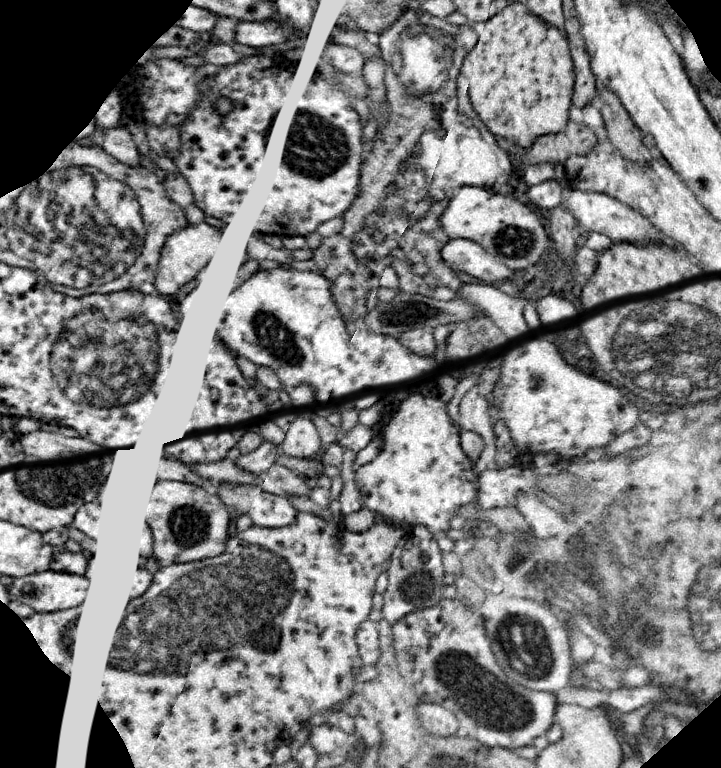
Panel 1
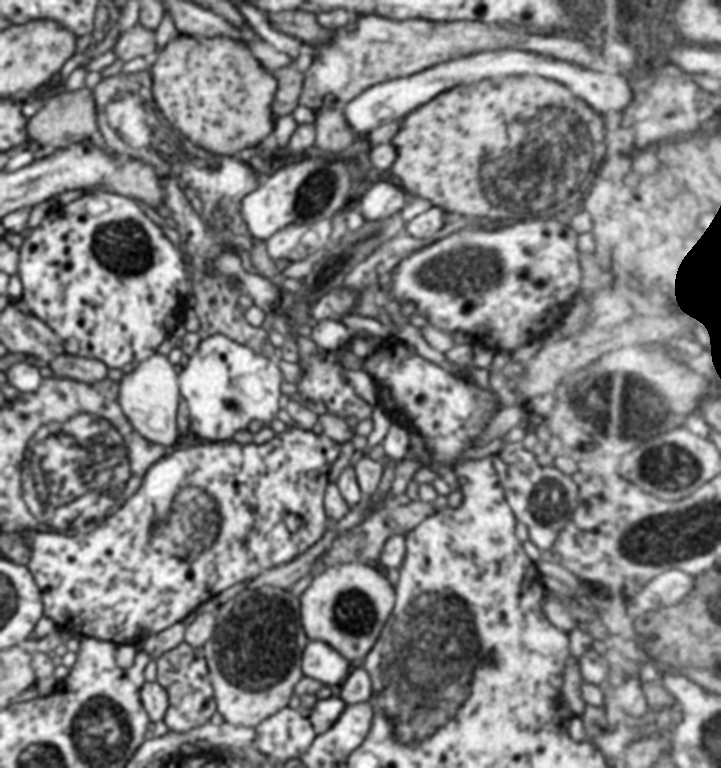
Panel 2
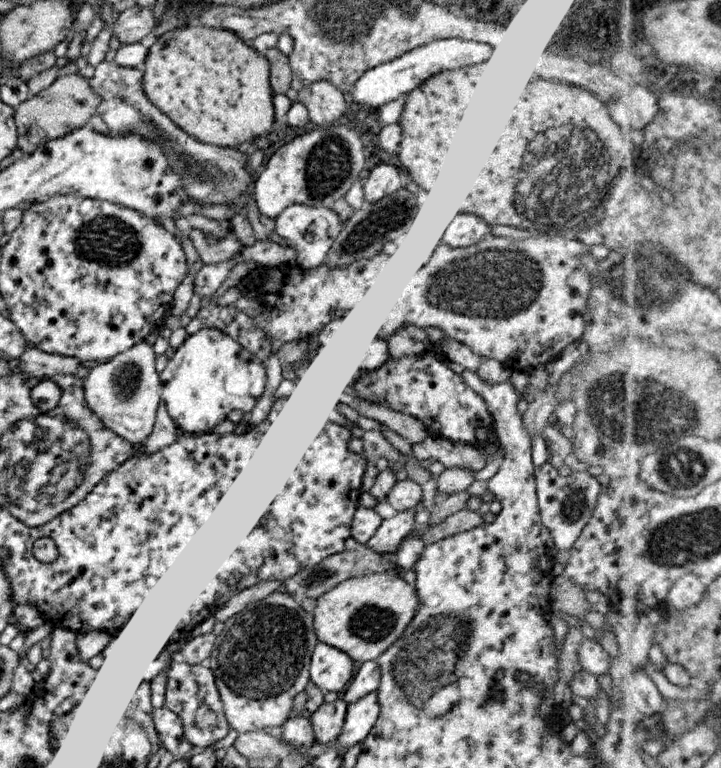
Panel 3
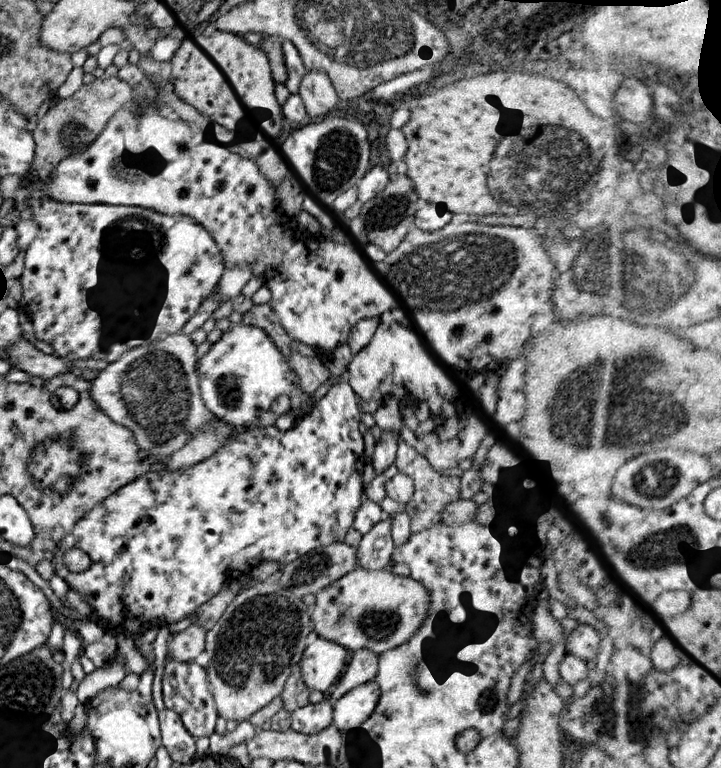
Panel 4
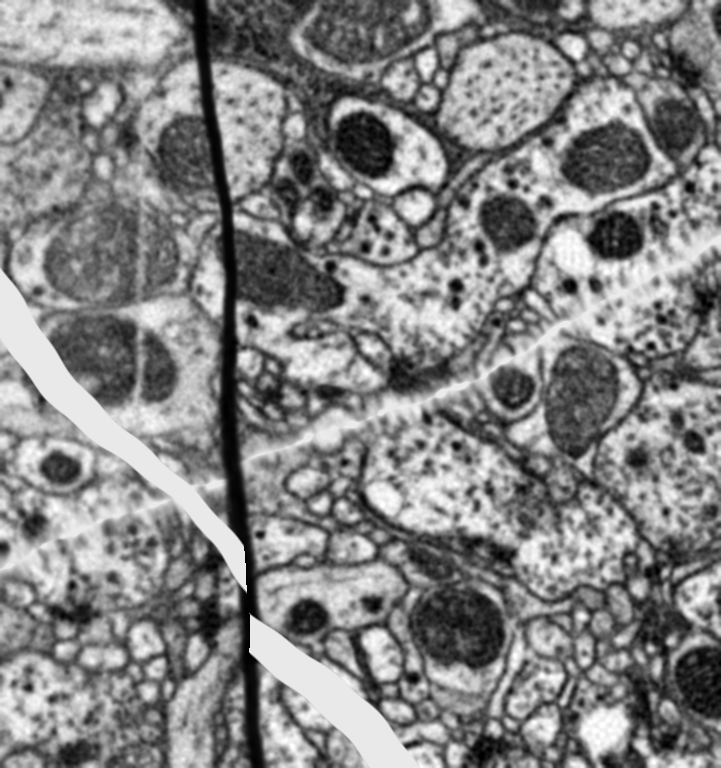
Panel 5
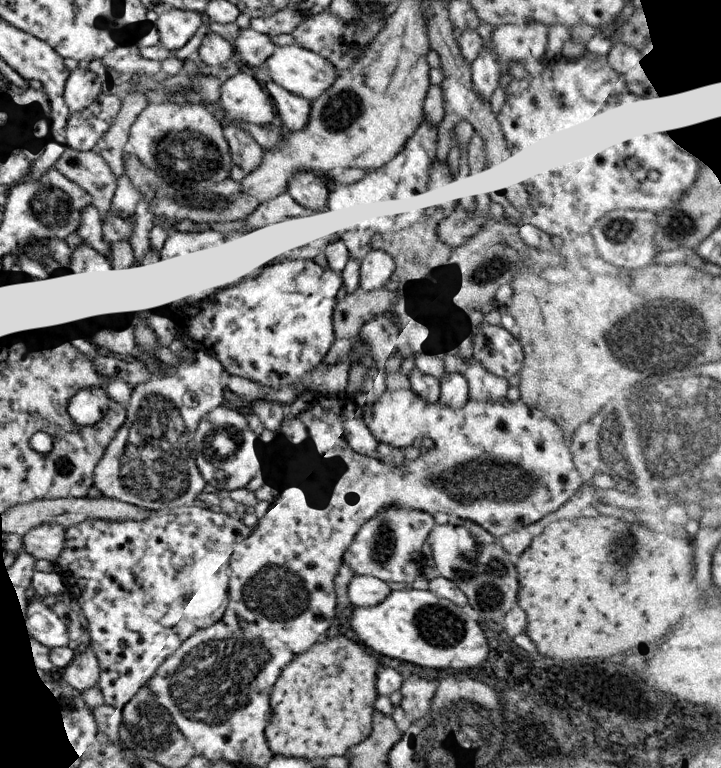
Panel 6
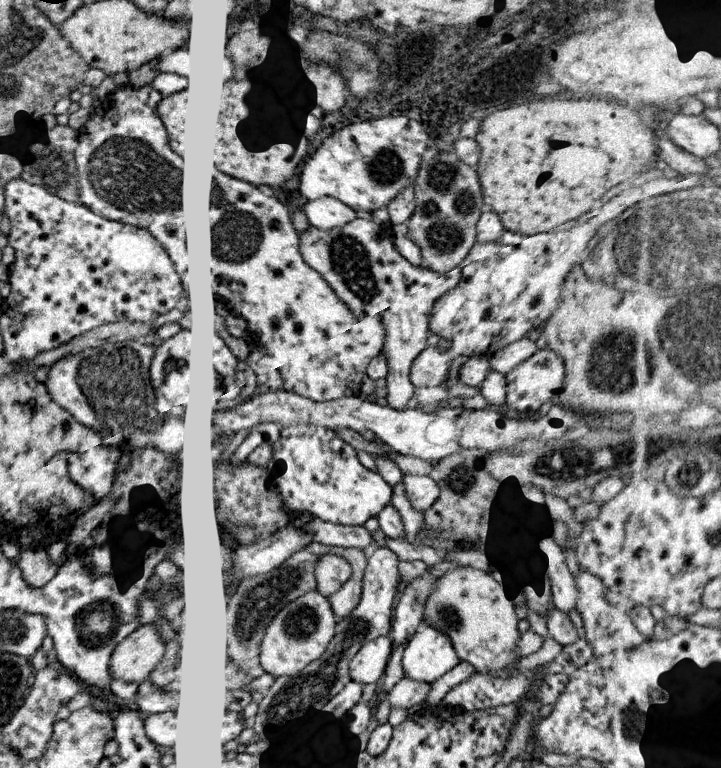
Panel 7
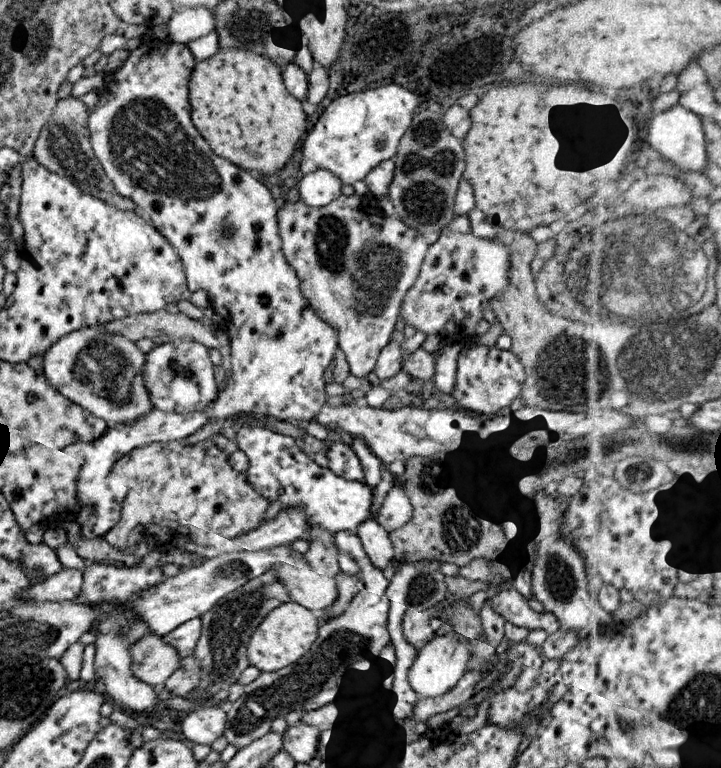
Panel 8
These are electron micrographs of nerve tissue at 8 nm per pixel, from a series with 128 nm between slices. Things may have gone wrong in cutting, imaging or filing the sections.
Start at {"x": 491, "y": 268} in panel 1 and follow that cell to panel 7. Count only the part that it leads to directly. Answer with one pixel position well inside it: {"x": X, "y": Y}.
{"x": 328, "y": 211}

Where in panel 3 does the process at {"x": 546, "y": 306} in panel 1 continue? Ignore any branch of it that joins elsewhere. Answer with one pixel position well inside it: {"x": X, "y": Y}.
{"x": 384, "y": 179}

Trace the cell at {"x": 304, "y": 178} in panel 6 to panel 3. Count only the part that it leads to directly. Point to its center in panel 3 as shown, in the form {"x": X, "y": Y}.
{"x": 386, "y": 541}

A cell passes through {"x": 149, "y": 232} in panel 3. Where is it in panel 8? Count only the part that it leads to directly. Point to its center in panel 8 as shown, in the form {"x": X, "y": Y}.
{"x": 80, "y": 260}

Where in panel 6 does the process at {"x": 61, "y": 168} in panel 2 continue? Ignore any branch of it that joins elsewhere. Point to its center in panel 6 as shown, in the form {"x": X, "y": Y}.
{"x": 508, "y": 469}

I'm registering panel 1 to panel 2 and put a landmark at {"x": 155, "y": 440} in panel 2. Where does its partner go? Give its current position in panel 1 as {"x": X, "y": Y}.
{"x": 154, "y": 276}

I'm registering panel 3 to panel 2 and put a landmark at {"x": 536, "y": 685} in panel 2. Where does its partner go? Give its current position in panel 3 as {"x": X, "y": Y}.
{"x": 539, "y": 685}

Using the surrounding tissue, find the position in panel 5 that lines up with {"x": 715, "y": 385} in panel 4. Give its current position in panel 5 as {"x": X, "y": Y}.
{"x": 8, "y": 385}

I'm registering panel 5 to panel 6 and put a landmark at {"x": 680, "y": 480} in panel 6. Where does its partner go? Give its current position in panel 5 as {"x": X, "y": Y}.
{"x": 109, "y": 199}

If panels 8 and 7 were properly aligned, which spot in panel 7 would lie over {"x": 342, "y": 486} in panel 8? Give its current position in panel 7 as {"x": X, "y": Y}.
{"x": 374, "y": 479}

